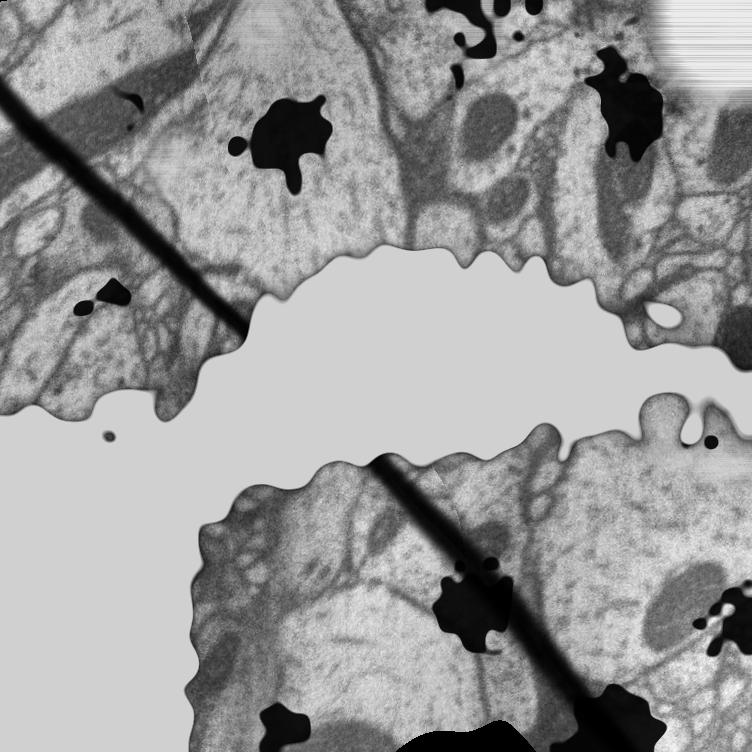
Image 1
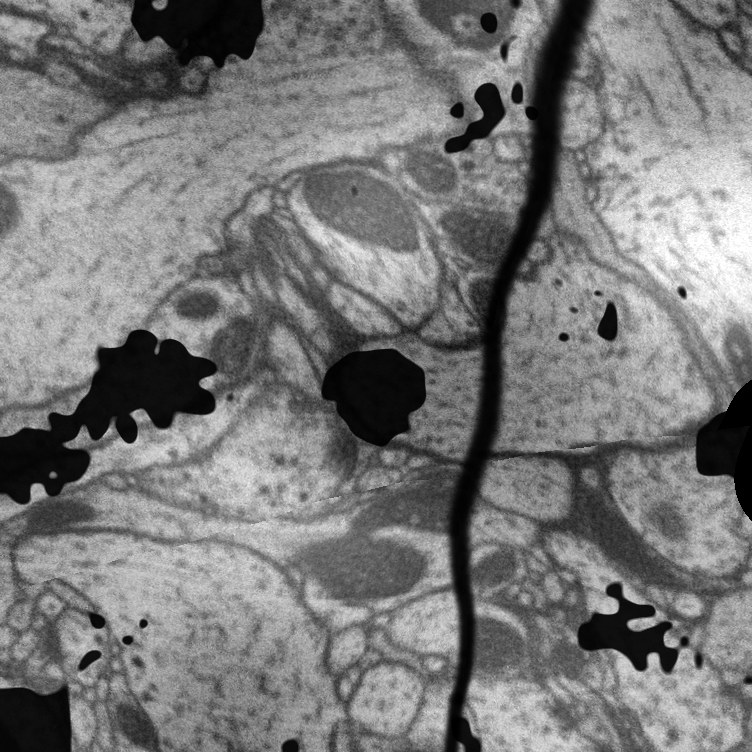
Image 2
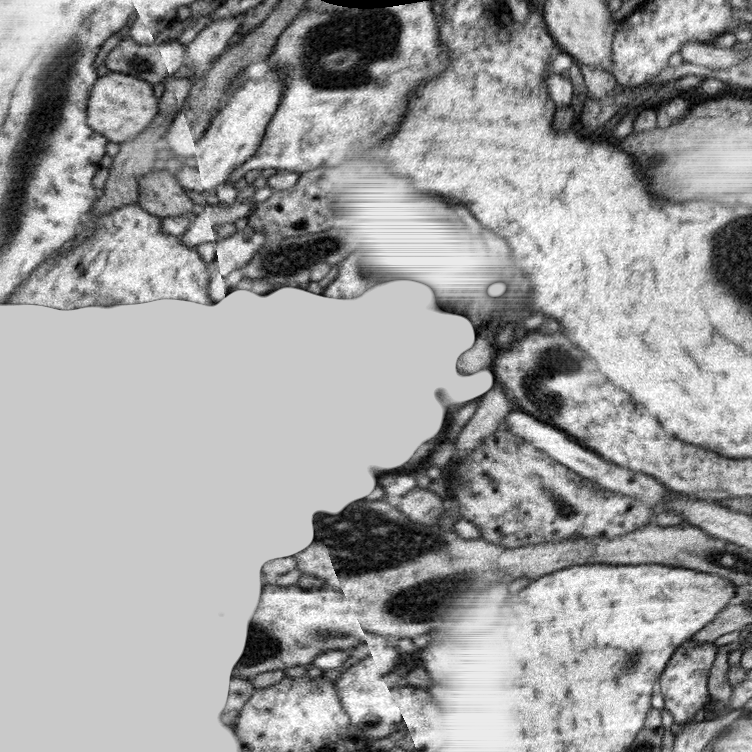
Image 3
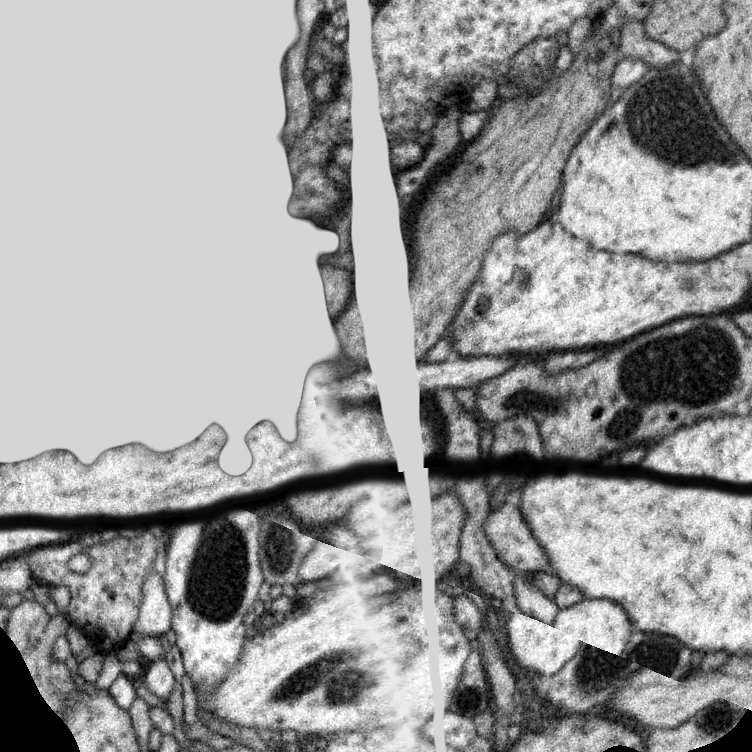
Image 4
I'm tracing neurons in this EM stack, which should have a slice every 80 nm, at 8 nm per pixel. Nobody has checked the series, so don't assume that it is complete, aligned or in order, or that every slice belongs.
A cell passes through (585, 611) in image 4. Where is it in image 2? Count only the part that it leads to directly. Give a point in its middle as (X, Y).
(387, 698)

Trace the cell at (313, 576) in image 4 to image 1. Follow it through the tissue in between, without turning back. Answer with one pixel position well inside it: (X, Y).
(532, 237)

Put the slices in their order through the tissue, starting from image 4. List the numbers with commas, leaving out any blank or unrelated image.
4, 1, 3, 2

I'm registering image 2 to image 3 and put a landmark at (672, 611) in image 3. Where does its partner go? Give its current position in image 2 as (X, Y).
(112, 574)

